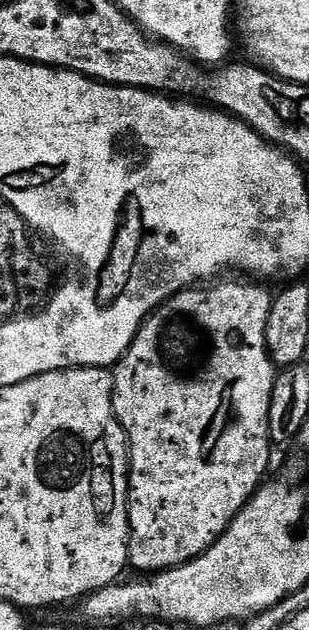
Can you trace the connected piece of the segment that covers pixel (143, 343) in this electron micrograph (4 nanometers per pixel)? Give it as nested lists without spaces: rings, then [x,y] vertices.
[[[252,279],[240,280],[244,281],[221,280],[207,287],[193,287],[176,293],[145,319],[128,354],[114,366],[112,402],[118,423],[128,436],[128,563],[133,570],[141,569],[144,575],[176,569],[206,552],[227,531],[228,524],[248,504],[266,477],[264,472],[274,452],[270,439],[270,399],[278,376],[277,366],[273,365],[272,354],[268,351],[268,320],[274,297],[263,289],[263,284]]]

